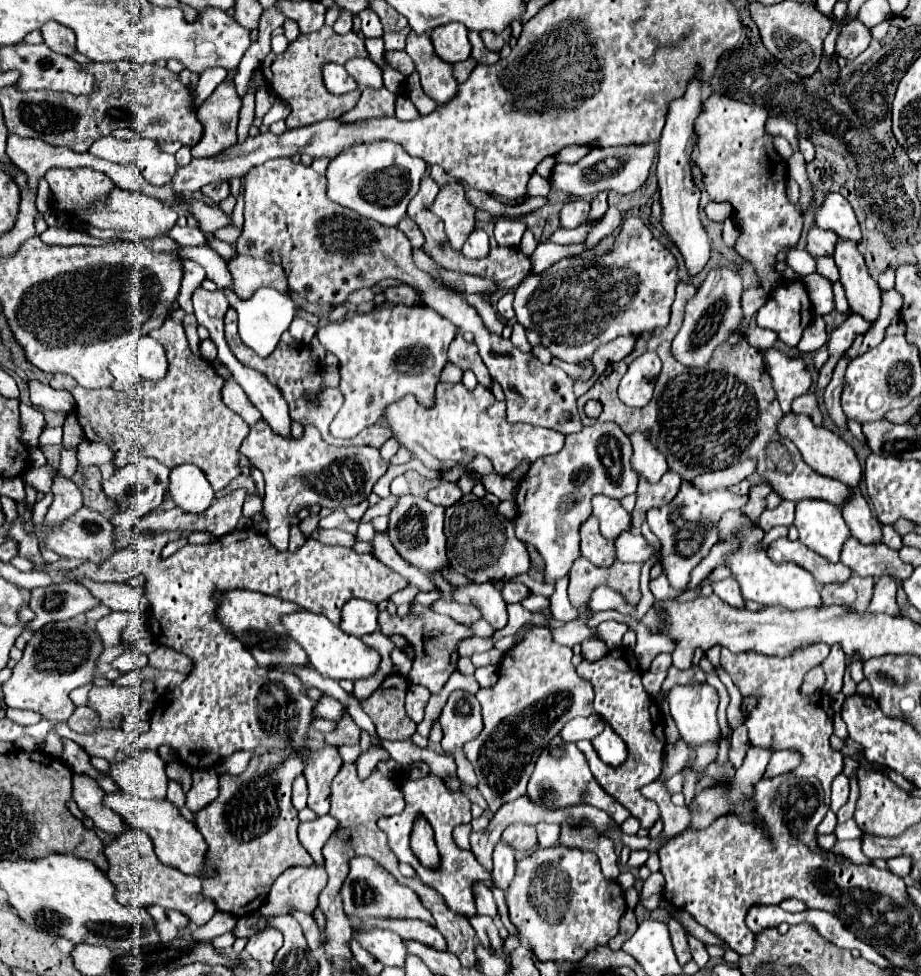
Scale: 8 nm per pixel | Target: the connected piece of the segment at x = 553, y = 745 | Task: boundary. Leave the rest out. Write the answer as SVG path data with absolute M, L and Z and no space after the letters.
M555 736L549 742L549 746L541 752L535 772L527 786L527 794L531 796L533 802L549 806L549 808L563 808L563 806L571 806L571 804L579 804L579 802L593 804L604 810L618 825L631 816L631 812L625 806L621 806L617 800L613 800L609 794L605 794L605 790L597 784L597 780L593 778L593 774L589 770L585 754L581 754L581 750L573 742L561 742L561 736Z

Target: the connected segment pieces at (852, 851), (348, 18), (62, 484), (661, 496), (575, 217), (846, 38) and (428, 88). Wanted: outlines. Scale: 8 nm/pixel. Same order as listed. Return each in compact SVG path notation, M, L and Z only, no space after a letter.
M857 838L857 840L837 842L837 846L833 848L833 854L841 854L841 856L849 858L851 862L859 862L859 864L871 864L871 862L873 862L871 858L867 858L867 856L861 852L861 842L859 842L859 838Z
M343 10L341 16L339 16L339 20L335 22L333 30L335 30L337 34L347 34L347 32L351 32L351 30L353 30L353 14L351 14L349 10Z
M57 470L53 472L53 484L51 484L51 492L53 492L53 504L45 516L45 522L37 528L37 536L41 540L41 554L48 563L53 563L61 560L61 556L55 552L49 552L43 548L43 536L45 530L55 524L61 522L65 518L69 518L71 514L75 514L81 506L83 506L83 498L81 498L81 490L77 488L77 484L69 478L61 478L61 474L57 474Z
M665 472L663 478L657 484L651 484L647 480L639 480L639 490L637 490L637 506L633 510L633 530L637 532L641 524L645 522L645 514L649 508L659 508L669 504L681 486L681 476L677 472Z
M587 200L567 202L559 212L561 228L579 228L579 226L587 224L589 222L589 210L591 210L591 204Z
M837 2L833 14L843 26L841 34L837 36L835 52L837 52L837 56L845 56L847 60L853 60L869 46L871 32L857 18L847 18L847 4L845 2Z
M413 34L407 36L405 52L413 58L415 68L421 76L421 86L427 96L437 100L437 104L449 102L457 94L457 82L453 78L453 66L443 62L433 48L431 34Z

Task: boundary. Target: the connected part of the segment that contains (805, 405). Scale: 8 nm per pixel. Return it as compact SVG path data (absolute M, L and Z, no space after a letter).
M807 392L807 394L796 398L792 402L791 408L795 414L809 416L812 422L815 422L815 426L823 424L823 414L821 414L821 408L819 408L815 392Z

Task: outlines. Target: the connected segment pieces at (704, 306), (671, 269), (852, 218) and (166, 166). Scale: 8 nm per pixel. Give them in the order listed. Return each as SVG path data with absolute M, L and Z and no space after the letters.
M725 266L711 268L703 284L697 288L697 294L691 298L689 304L685 304L683 326L673 340L673 356L681 364L691 368L705 366L711 360L711 354L717 348L717 344L725 342L729 334L741 328L741 322L743 322L741 294L743 294L743 280L739 272Z
M639 218L625 220L621 228L613 252L591 258L563 258L541 274L529 274L517 286L517 318L525 328L535 330L541 336L541 344L559 360L579 362L581 358L589 358L599 344L617 336L651 332L669 322L677 286L677 260L653 238Z
M827 194L821 208L815 208L817 226L821 230L831 230L843 240L861 244L861 228L851 204L841 194Z
M105 136L91 146L89 154L111 160L111 162L119 162L119 164L137 162L145 178L155 186L163 186L171 182L171 178L177 172L175 156L161 152L157 144L147 138L135 138L131 142L125 142L113 136Z

